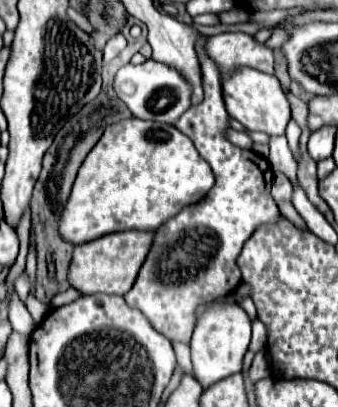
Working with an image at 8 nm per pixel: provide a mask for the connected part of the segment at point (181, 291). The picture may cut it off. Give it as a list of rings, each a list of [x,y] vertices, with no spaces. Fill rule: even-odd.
[[[200,35],[196,41],[204,101],[200,105],[192,105],[180,119],[176,119],[174,127],[192,139],[200,157],[212,167],[216,181],[202,201],[184,207],[178,215],[156,229],[150,255],[142,265],[134,287],[124,295],[126,303],[140,309],[158,333],[170,341],[182,343],[190,343],[196,309],[204,303],[234,293],[234,289],[240,285],[242,279],[236,257],[240,255],[248,237],[260,225],[274,223],[280,215],[270,193],[270,163],[254,151],[240,149],[224,139],[230,115],[226,113],[222,101],[218,65],[206,55],[206,39],[206,35]],[[252,161],[258,161],[258,165]]]

